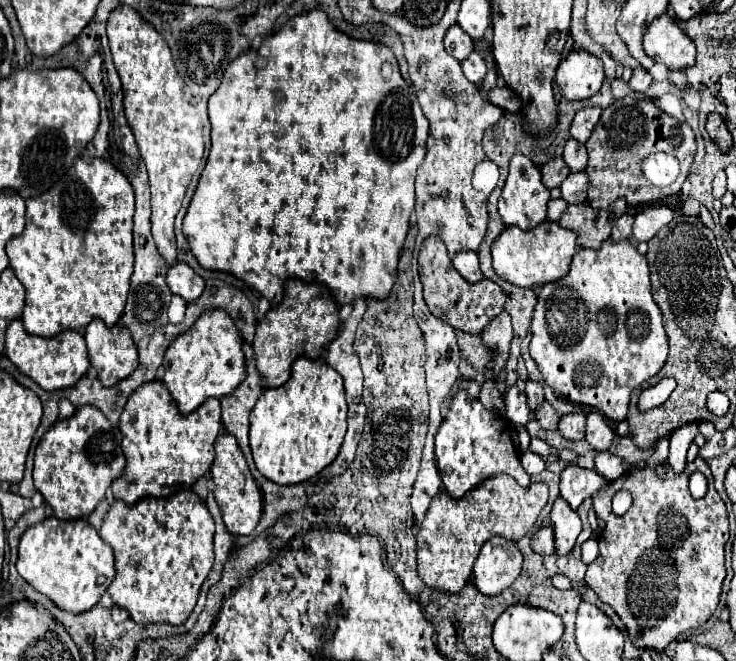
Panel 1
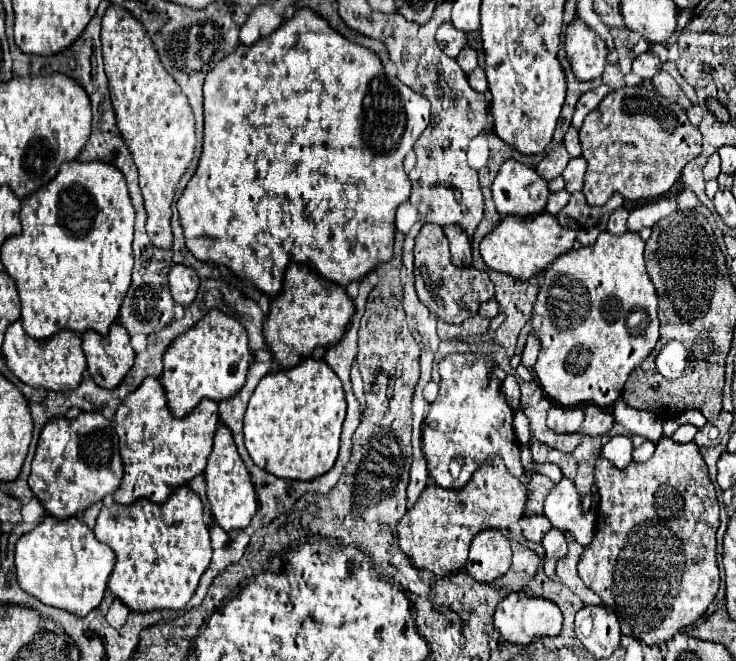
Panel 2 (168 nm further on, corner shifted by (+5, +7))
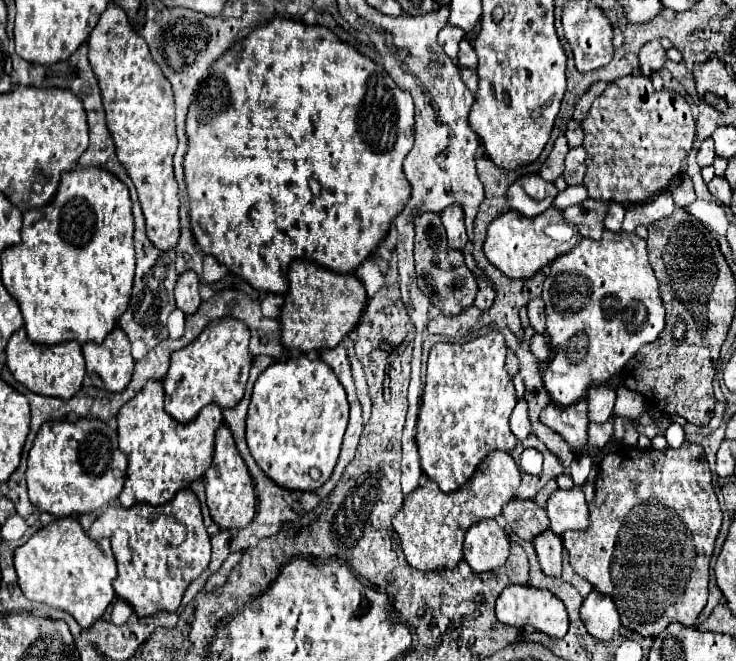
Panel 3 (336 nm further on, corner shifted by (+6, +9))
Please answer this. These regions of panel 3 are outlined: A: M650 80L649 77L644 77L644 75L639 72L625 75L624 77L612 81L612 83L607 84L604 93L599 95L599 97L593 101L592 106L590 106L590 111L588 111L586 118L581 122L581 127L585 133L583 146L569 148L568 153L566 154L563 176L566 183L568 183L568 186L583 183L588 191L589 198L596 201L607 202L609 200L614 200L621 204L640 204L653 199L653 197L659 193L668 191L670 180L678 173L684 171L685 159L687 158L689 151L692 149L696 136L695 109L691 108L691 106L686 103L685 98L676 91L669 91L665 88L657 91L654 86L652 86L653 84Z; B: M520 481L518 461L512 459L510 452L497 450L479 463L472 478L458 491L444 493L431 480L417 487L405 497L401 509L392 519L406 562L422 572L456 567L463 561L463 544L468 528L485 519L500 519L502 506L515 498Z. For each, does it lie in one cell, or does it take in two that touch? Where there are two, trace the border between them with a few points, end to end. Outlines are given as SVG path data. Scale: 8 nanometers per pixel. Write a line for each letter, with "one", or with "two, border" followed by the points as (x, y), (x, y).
A: two, border (583, 146), (585, 151), (583, 182)
B: one

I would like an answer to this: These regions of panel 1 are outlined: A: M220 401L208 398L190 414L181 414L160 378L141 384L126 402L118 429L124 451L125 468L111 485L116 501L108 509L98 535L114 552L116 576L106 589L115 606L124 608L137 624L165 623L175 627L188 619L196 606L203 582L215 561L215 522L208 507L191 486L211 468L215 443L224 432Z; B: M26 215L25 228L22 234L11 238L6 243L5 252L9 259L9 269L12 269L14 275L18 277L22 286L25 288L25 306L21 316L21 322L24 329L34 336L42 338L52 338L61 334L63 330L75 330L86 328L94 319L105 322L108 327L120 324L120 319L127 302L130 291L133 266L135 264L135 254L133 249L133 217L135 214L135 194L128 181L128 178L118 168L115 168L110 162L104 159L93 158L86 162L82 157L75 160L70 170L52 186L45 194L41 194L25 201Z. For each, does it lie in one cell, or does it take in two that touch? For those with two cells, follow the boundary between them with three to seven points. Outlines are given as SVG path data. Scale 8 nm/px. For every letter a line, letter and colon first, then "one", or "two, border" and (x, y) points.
A: two, border (190, 488), (181, 489), (166, 497), (143, 497), (131, 505), (120, 499), (116, 500)
B: one

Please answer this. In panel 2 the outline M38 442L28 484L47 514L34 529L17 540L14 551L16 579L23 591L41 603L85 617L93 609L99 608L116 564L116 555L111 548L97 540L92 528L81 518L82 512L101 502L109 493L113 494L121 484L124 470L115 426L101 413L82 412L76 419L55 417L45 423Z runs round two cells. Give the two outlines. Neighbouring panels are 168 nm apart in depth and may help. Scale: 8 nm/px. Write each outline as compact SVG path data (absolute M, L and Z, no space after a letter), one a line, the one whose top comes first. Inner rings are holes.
M82 412L76 419L49 419L38 442L28 484L47 514L56 519L81 515L121 484L124 470L115 426L101 413Z
M46 514L15 546L16 579L23 591L50 607L85 617L99 605L108 589L116 555L96 539L81 515L60 520Z

